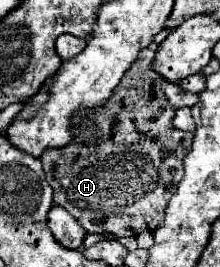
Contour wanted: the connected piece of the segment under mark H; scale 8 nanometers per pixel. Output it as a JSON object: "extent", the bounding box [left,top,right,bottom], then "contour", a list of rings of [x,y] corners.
{"extent":[42,47,194,239],"contour":[[[152,47],[140,53],[140,59],[126,71],[114,95],[106,103],[106,109],[80,111],[72,119],[74,145],[64,147],[64,151],[48,149],[42,157],[46,181],[54,189],[54,205],[64,207],[86,229],[86,233],[112,233],[120,239],[136,237],[142,231],[154,231],[164,219],[164,209],[184,177],[182,161],[192,147],[194,135],[172,125],[176,111],[162,93],[162,77],[150,69],[152,57]]]}

